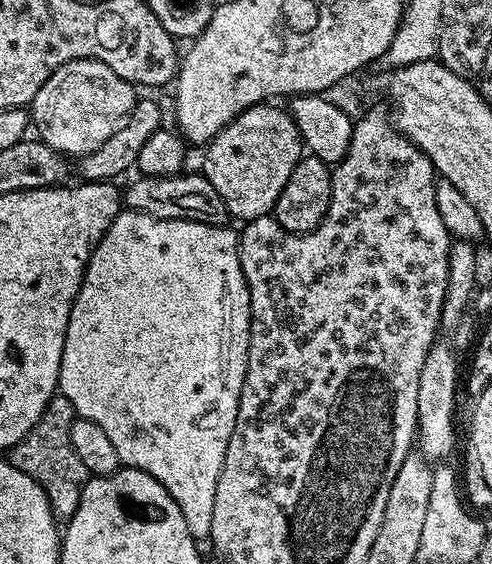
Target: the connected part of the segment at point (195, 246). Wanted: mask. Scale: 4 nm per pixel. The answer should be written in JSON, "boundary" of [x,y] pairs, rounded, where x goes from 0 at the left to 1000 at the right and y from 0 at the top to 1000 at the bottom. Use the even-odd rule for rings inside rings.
{"boundary":[[[250,372],[240,379],[234,394],[226,394],[226,401],[193,436],[165,502],[165,512],[144,543],[144,564],[136,571],[136,592],[128,606],[128,635],[120,649],[116,684],[122,700],[132,702],[136,713],[144,713],[144,720],[157,729],[163,743],[213,752],[213,759],[311,759],[311,752],[295,752],[295,745],[319,745],[319,738],[335,738],[335,752],[327,752],[335,759],[335,773],[352,773],[352,780],[368,773],[368,787],[352,787],[352,780],[228,780],[226,785],[232,787],[234,801],[252,828],[287,832],[307,840],[356,883],[358,894],[372,906],[380,940],[388,941],[398,957],[417,957],[425,952],[431,906],[437,904],[437,867],[443,862],[445,840],[451,837],[453,814],[445,809],[445,801],[429,805],[429,801],[417,801],[417,794],[392,794],[376,787],[388,766],[376,766],[376,752],[352,752],[352,730],[360,730],[360,738],[402,738],[417,723],[425,723],[425,716],[441,716],[441,723],[449,723],[457,738],[474,738],[474,716],[486,716],[494,691],[504,626],[506,509],[490,470],[484,413],[472,411],[465,401],[445,397],[415,397],[386,390],[317,390],[311,383],[289,376],[260,372]]]}

